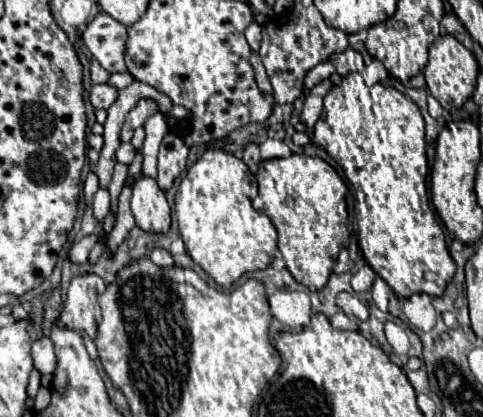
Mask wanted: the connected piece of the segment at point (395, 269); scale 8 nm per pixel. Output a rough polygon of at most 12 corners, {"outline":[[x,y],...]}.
{"outline":[[360,73],[312,141],[354,187],[390,289],[442,295],[456,265],[426,189],[424,119]]}

